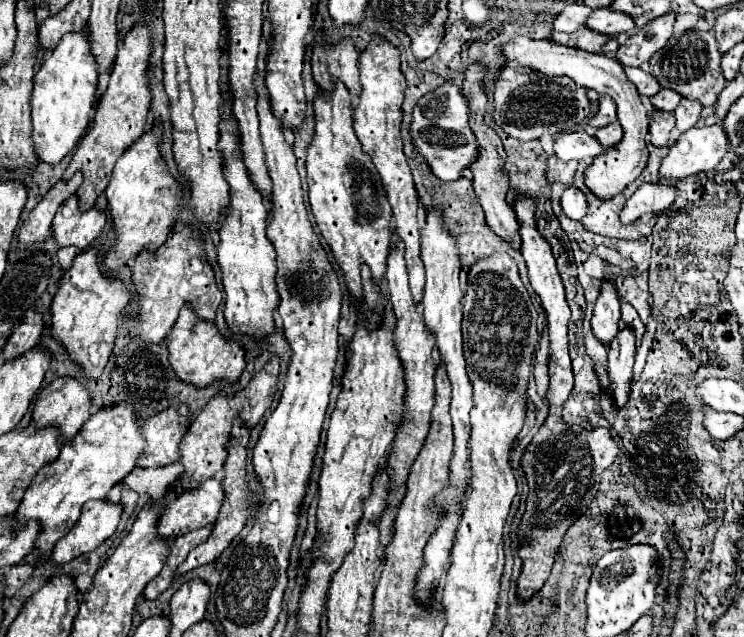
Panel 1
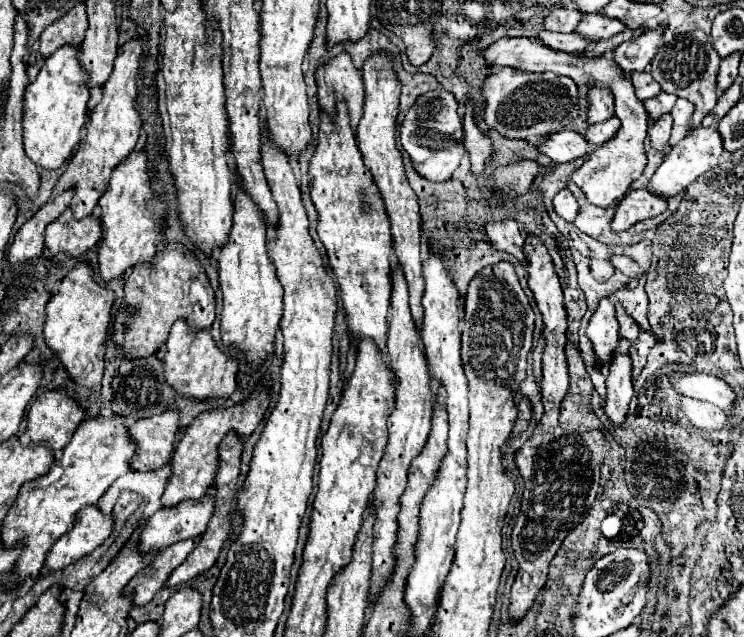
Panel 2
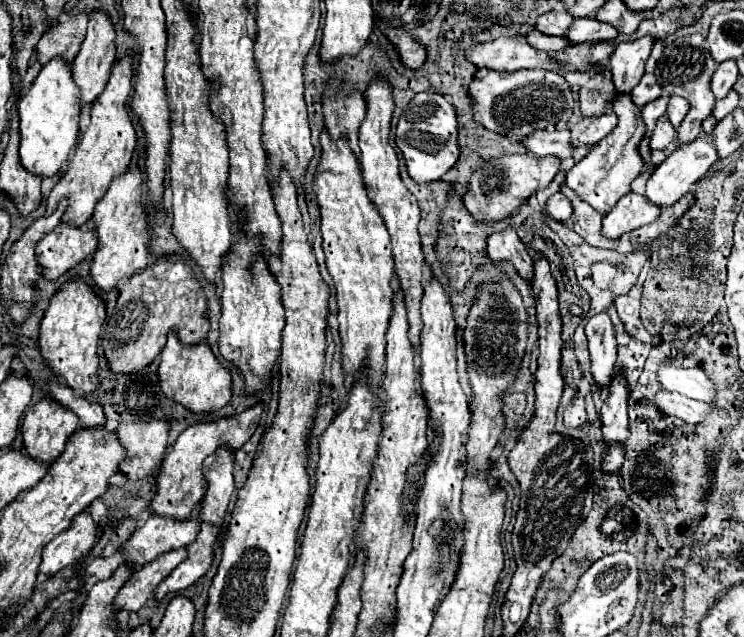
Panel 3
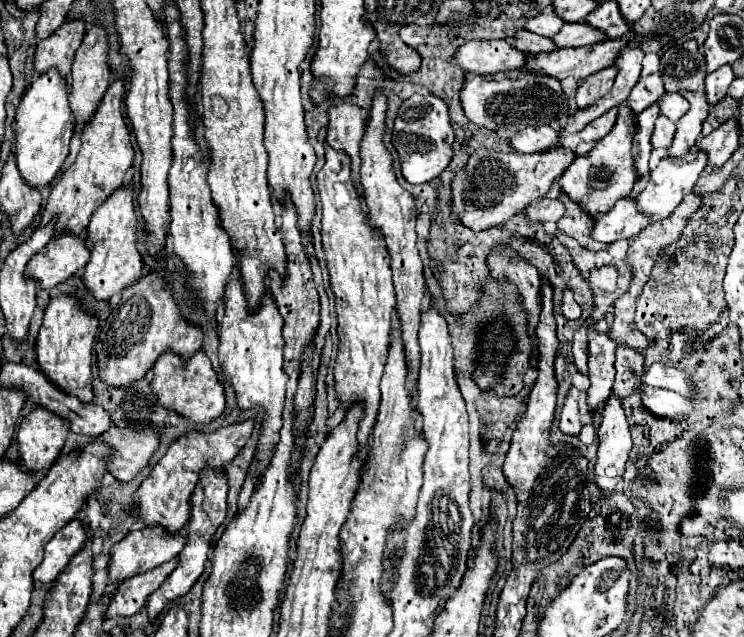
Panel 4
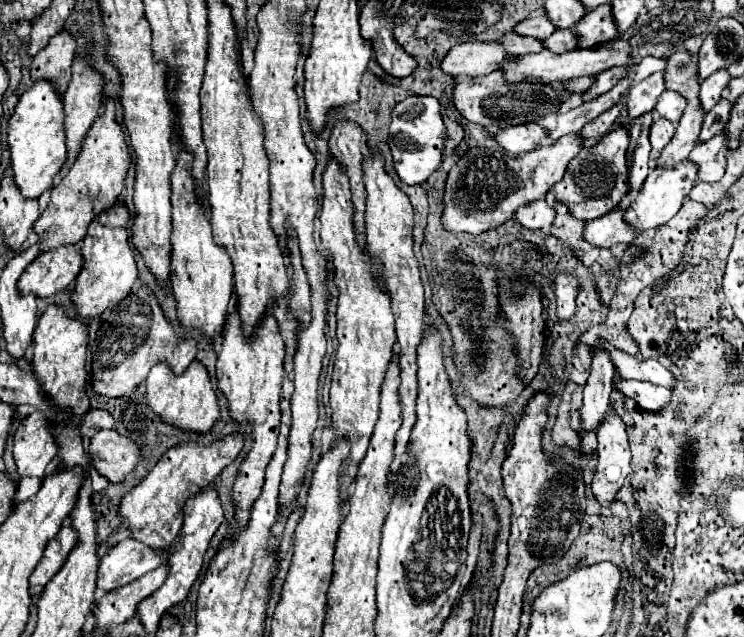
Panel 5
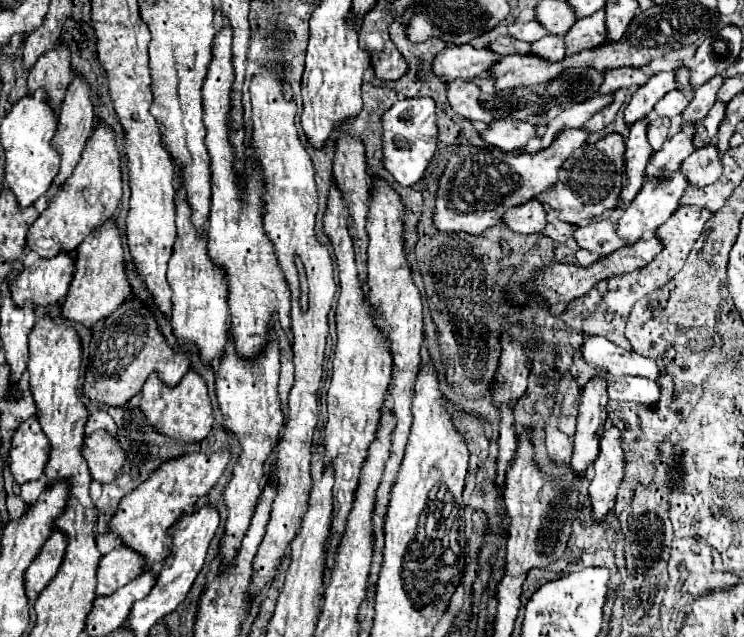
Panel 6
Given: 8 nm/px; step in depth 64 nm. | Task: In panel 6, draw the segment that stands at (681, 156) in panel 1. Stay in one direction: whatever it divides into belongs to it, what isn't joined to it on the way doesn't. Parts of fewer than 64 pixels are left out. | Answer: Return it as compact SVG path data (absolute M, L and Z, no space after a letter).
M680 172L670 176L668 180L654 180L654 178L646 180L642 190L638 192L638 196L630 202L630 206L626 208L626 212L618 220L618 228L616 228L618 236L622 240L626 240L626 244L634 244L644 236L654 234L674 214L674 210L678 208L678 200L680 200L680 196L684 194L686 188L688 188L688 182L684 180L684 176Z

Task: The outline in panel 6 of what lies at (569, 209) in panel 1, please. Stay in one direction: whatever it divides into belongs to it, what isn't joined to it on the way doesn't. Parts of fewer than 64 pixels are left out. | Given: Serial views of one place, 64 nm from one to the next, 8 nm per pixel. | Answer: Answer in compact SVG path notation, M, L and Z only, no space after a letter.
M530 200L522 206L514 206L502 216L502 222L506 228L510 228L516 234L534 234L542 232L546 226L546 212L540 202Z

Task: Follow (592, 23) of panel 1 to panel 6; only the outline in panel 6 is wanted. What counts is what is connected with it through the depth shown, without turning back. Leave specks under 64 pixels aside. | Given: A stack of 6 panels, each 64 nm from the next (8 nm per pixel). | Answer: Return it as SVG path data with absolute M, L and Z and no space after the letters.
M544 36L542 40L536 40L530 44L530 54L538 54L540 58L546 58L550 62L560 62L566 56L564 38L562 36Z

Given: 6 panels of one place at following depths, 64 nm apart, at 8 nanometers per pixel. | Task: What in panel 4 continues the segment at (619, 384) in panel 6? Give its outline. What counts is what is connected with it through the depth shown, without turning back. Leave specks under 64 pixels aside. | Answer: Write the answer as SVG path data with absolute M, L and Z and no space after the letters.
M646 384L638 386L642 404L654 414L654 416L684 416L692 412L692 402L672 390L652 388Z

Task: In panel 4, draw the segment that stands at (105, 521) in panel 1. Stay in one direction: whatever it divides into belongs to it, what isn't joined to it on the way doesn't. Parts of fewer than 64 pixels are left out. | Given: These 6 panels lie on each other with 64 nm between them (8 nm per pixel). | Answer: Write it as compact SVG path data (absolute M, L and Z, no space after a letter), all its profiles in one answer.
M80 520L68 522L48 544L44 552L42 564L34 570L34 580L42 584L52 584L54 576L58 576L66 564L72 560L72 556L82 550L82 544L86 540L86 530L80 524Z

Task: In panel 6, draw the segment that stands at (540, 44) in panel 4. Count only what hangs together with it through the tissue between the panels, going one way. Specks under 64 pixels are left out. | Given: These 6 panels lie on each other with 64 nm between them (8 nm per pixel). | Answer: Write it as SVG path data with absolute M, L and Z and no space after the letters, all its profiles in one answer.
M502 34L502 36L498 36L496 40L492 40L492 42L488 44L488 48L492 48L492 52L498 54L498 56L508 56L508 54L528 54L528 52L530 52L530 44L528 44L528 42L514 40L514 38L508 36L508 34Z

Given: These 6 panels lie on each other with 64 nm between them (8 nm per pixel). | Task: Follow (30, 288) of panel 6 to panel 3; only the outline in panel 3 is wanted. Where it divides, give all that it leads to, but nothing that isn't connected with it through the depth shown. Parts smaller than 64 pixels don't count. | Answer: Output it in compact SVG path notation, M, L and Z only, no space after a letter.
M58 224L54 232L46 234L36 248L36 260L42 276L54 282L82 260L88 260L96 250L94 234L96 232L92 230L92 224L82 228Z

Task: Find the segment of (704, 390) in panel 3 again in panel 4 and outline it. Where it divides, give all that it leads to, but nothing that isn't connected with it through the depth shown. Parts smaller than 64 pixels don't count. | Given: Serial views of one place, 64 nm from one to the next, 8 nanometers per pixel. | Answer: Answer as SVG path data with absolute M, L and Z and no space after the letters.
M654 362L648 366L648 370L644 368L640 374L640 380L648 386L656 386L656 388L666 388L666 390L674 390L682 396L692 396L692 388L688 382L688 376L684 372L680 372L678 368L670 368L662 362Z

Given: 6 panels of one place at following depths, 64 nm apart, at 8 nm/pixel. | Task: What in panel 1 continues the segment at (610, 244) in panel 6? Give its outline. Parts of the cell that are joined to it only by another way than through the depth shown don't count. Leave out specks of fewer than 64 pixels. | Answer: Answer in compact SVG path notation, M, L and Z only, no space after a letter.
M642 184L624 204L620 212L622 224L632 224L646 214L660 214L670 208L676 198L676 188L668 184Z

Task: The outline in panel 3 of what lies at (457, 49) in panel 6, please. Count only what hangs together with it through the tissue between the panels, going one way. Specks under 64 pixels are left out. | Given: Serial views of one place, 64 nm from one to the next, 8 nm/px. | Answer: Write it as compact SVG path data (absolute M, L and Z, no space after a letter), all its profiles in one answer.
M496 38L466 48L466 58L476 68L514 72L522 68L546 68L550 56L524 42L524 38Z

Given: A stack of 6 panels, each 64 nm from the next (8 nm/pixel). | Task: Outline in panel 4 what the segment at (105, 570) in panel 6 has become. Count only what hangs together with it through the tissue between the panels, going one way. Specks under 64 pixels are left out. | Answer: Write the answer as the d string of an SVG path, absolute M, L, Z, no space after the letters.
M160 526L154 528L142 528L136 532L130 532L128 536L124 536L118 544L114 544L114 548L110 550L110 562L108 562L108 584L120 584L136 574L142 574L158 564L164 564L166 560L174 558L182 546L184 546L186 538L178 532L178 534L168 534L164 532Z

